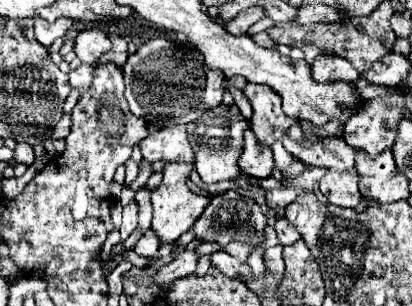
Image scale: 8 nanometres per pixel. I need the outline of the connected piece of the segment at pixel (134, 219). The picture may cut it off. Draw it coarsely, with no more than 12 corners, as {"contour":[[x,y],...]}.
{"contour":[[132,202],[124,208],[120,226],[122,242],[138,226],[138,206]]}

